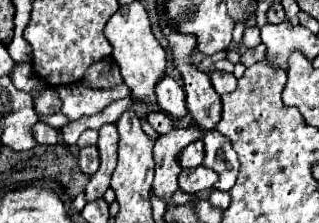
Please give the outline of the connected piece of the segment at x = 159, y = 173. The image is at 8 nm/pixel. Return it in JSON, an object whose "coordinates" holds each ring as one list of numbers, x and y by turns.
{"coordinates":[[196,123,188,127,176,127,168,135,160,135,154,145,154,161,156,161,156,177,152,183,152,191,168,201,172,193,178,189,178,175,182,171,180,167,180,151,188,147,188,143,194,143,196,139,202,139,204,129,196,127]]}

